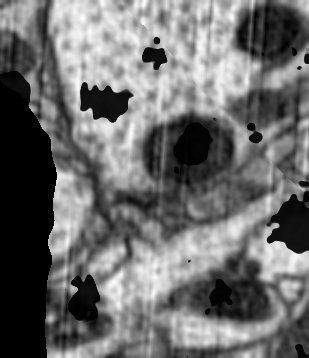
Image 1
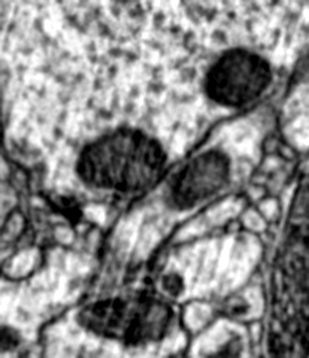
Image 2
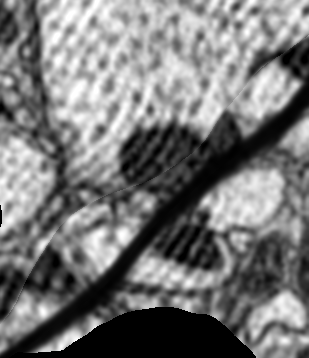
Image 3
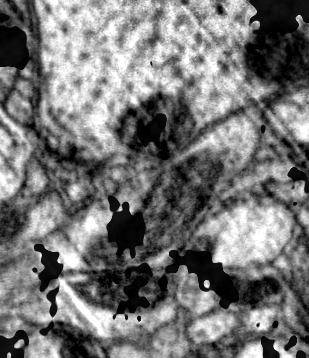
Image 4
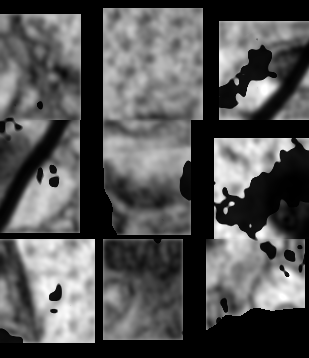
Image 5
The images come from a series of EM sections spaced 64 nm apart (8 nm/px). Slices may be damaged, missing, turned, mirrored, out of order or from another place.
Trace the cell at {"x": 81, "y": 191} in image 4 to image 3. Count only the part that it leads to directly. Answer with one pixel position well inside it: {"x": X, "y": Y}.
{"x": 144, "y": 203}

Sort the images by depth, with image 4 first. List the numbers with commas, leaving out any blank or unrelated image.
4, 5, 2, 1, 3

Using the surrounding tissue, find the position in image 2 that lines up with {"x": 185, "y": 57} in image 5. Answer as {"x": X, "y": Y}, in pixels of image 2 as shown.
{"x": 145, "y": 62}

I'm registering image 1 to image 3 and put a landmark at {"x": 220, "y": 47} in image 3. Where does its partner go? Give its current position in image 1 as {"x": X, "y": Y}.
{"x": 204, "y": 16}

